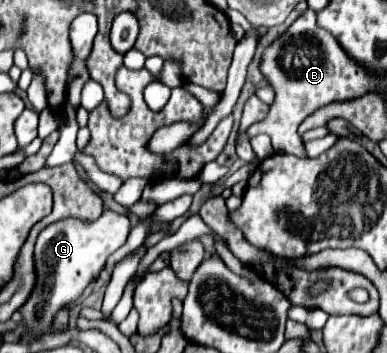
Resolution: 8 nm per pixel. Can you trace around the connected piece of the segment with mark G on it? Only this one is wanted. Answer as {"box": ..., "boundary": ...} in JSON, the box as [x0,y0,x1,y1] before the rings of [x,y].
{"box":[20,211,130,331],"boundary":[[[104,211],[100,219],[86,223],[80,219],[64,219],[58,223],[48,225],[38,241],[36,241],[36,273],[38,281],[36,287],[26,301],[26,305],[20,309],[24,315],[24,325],[30,331],[44,331],[52,325],[54,315],[66,307],[70,301],[78,299],[84,291],[84,287],[98,275],[106,263],[106,259],[126,243],[126,237],[130,233],[130,219],[124,213],[116,211]]]}

